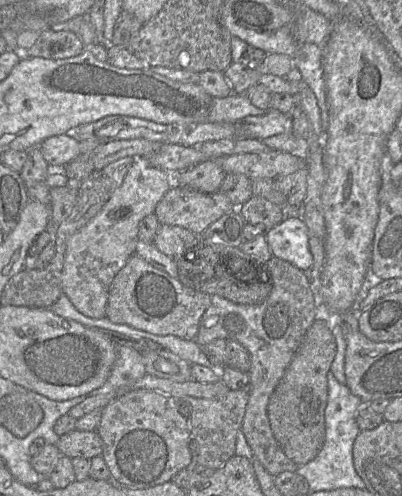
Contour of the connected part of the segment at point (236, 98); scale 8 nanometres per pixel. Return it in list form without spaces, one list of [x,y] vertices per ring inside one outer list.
[[[231,93],[227,97],[212,98],[207,121],[235,123],[243,117],[263,115],[265,112],[254,106],[245,93]]]

